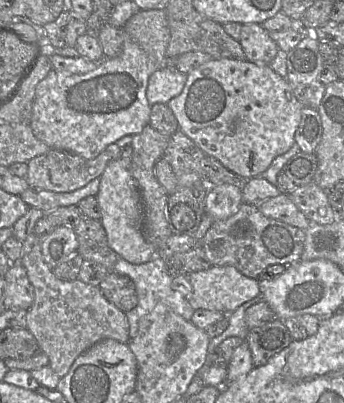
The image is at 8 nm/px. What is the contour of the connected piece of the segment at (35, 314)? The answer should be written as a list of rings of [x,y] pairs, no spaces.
[[[31,233],[24,241],[23,241],[23,247],[21,252],[21,258],[20,263],[22,266],[26,269],[27,277],[29,281],[31,282],[33,289],[34,289],[34,301],[32,303],[32,306],[28,309],[27,312],[27,325],[26,328],[33,334],[35,339],[37,340],[41,351],[45,353],[48,356],[49,359],[49,366],[51,369],[57,374],[59,378],[64,377],[70,367],[72,366],[75,359],[91,348],[94,344],[97,342],[103,340],[103,339],[114,339],[116,341],[119,341],[121,343],[128,343],[129,341],[129,323],[126,314],[118,309],[113,303],[109,302],[105,296],[102,294],[100,288],[98,286],[92,286],[89,284],[86,284],[82,282],[81,280],[60,280],[58,279],[54,274],[52,268],[44,261],[43,255],[42,255],[42,249],[41,249],[41,240],[33,233]]]

